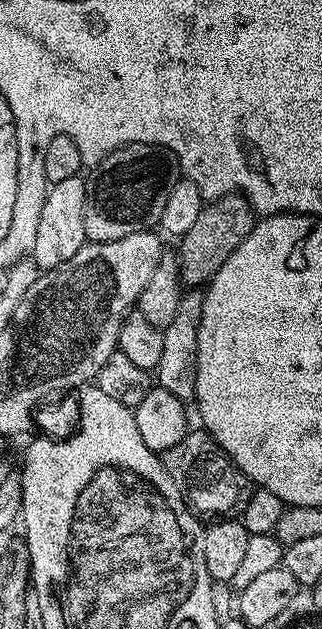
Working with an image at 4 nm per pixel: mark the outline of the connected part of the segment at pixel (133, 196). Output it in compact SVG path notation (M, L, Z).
M132 142L123 148L113 150L99 165L92 167L85 183L85 236L90 242L110 242L135 232L153 230L163 216L163 207L171 188L179 181L177 157L163 146Z

